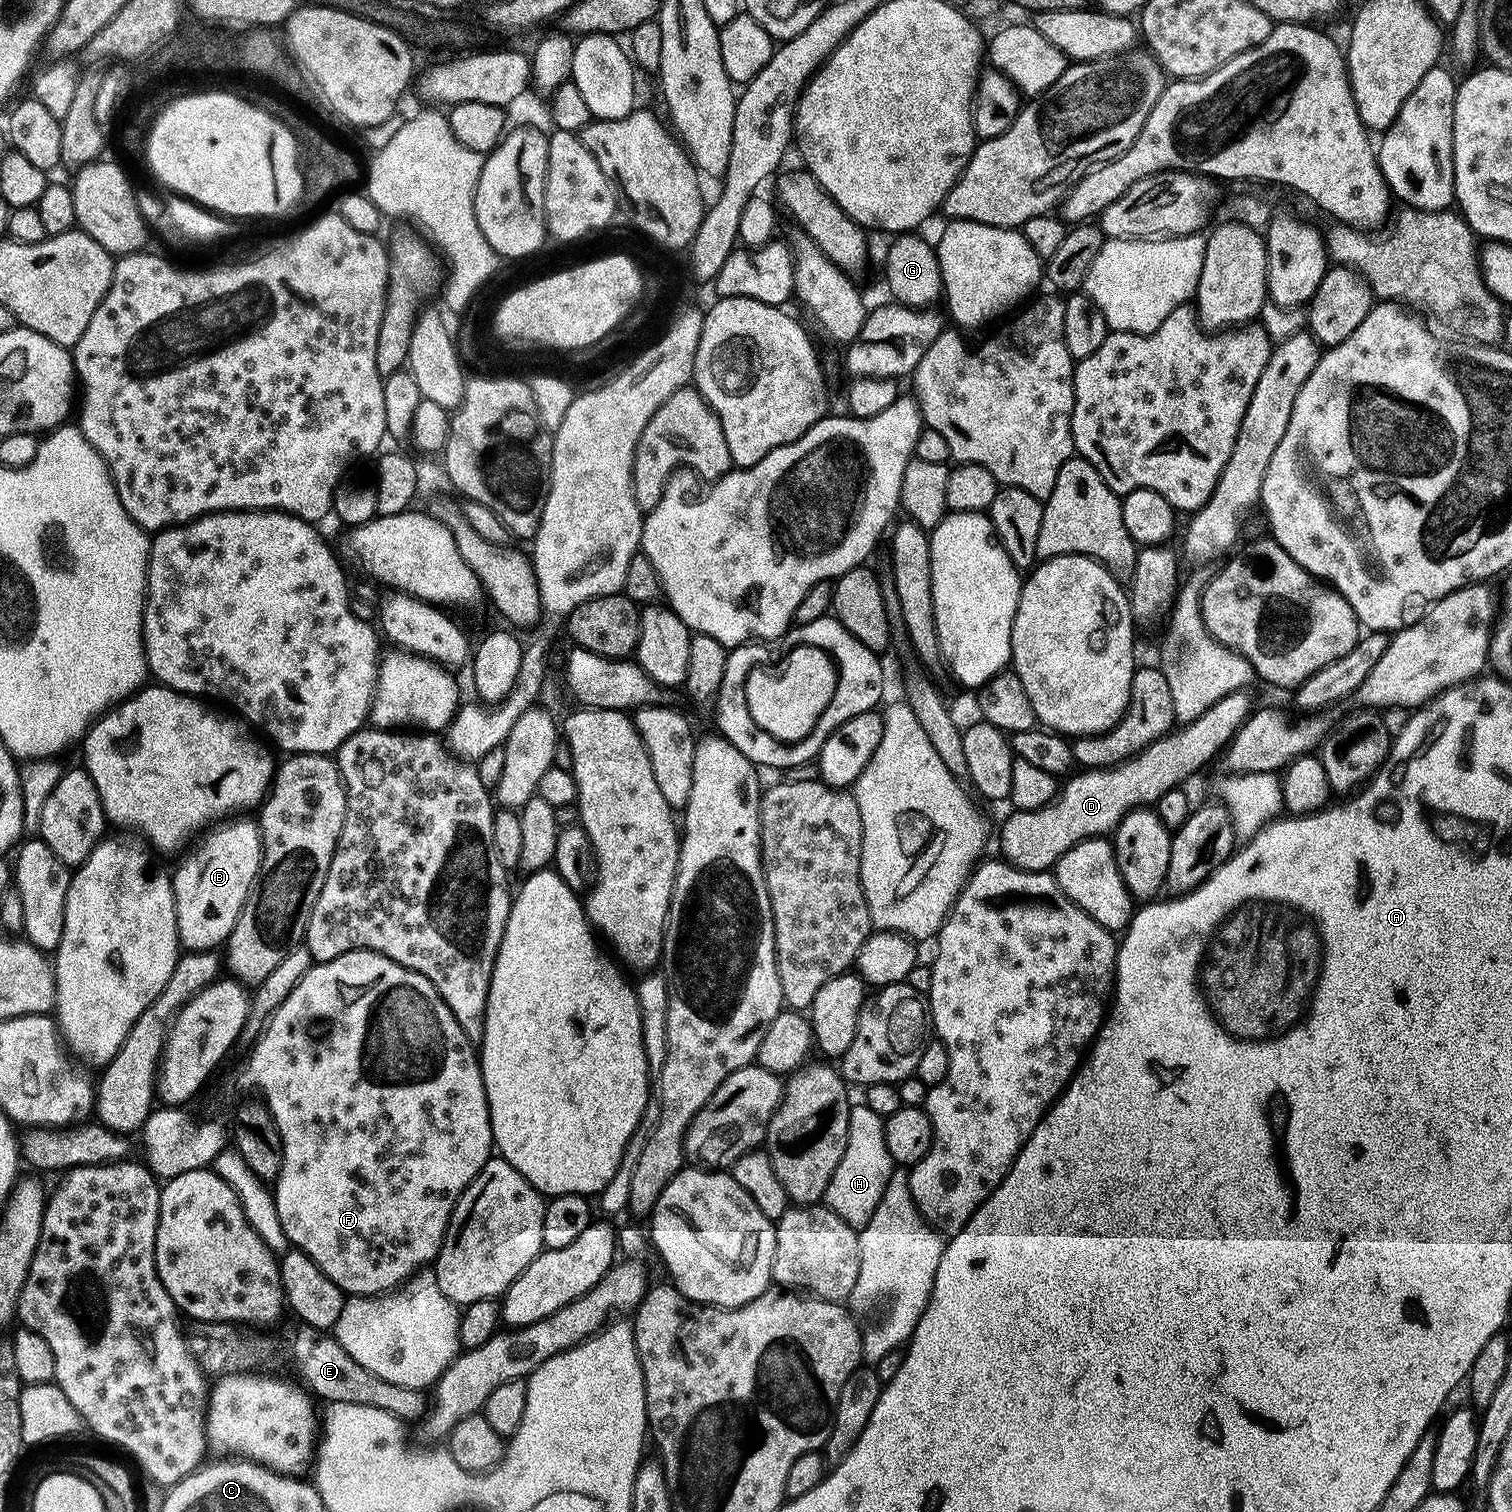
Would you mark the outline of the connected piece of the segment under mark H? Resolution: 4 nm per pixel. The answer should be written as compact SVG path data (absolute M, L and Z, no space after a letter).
M864 1102L855 1108L856 1105L847 1113L848 1141L844 1143L844 1153L830 1178L824 1200L827 1208L838 1214L838 1218L842 1218L850 1227L861 1230L870 1222L875 1207L881 1201L894 1165L890 1150L886 1150L885 1117L874 1114L874 1110L870 1110Z

